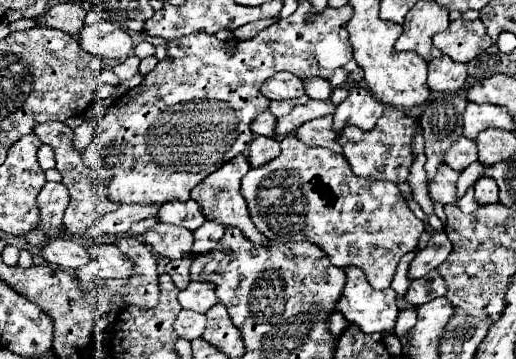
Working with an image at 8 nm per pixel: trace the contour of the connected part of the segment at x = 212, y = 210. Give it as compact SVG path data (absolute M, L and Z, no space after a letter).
M243 154L235 156L235 160L223 164L219 170L215 170L211 176L207 176L201 184L197 184L191 190L191 200L195 200L203 212L203 216L207 220L217 220L223 226L233 226L239 228L243 232L243 236L247 236L247 240L253 240L261 246L269 246L271 242L255 228L255 224L251 222L251 216L247 212L247 202L241 196L241 178L249 172L249 162Z

